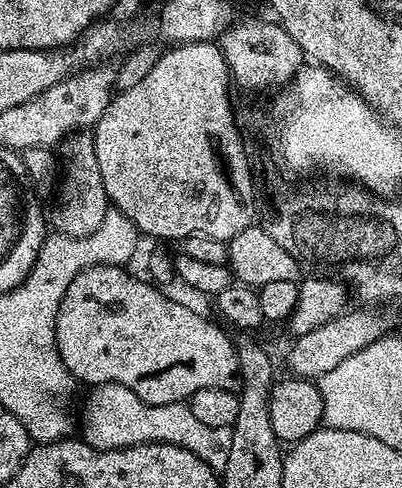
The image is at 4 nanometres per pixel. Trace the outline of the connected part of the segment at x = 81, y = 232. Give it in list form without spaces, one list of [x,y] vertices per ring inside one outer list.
[[[76,132],[68,135],[59,148],[59,181],[55,192],[57,207],[51,215],[52,227],[70,238],[92,235],[101,226],[111,208],[98,167],[94,135]]]

